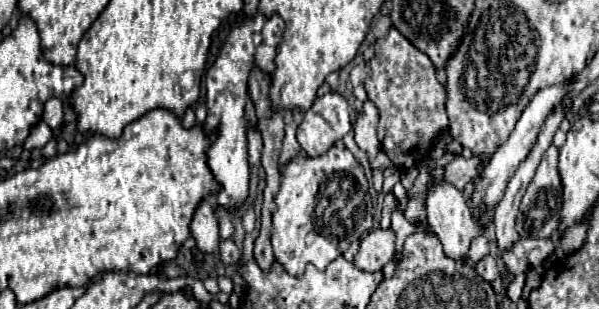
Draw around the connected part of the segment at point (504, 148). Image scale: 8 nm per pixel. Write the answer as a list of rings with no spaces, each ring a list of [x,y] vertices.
[[[563,83],[563,85],[545,87],[545,89],[541,89],[541,91],[531,99],[531,103],[525,107],[521,119],[517,121],[517,127],[513,129],[511,137],[493,153],[493,159],[487,161],[487,165],[483,167],[483,173],[473,179],[473,183],[475,183],[475,189],[473,189],[473,193],[471,193],[471,213],[473,213],[473,215],[475,215],[475,213],[481,213],[483,209],[495,209],[495,207],[497,207],[497,203],[499,203],[499,201],[503,199],[503,195],[505,195],[505,189],[507,189],[509,179],[515,175],[519,163],[521,163],[521,161],[529,155],[529,151],[533,149],[533,145],[535,145],[535,141],[537,141],[537,133],[539,133],[543,121],[547,119],[547,115],[551,113],[551,109],[561,103],[563,95],[565,95],[565,83]]]

